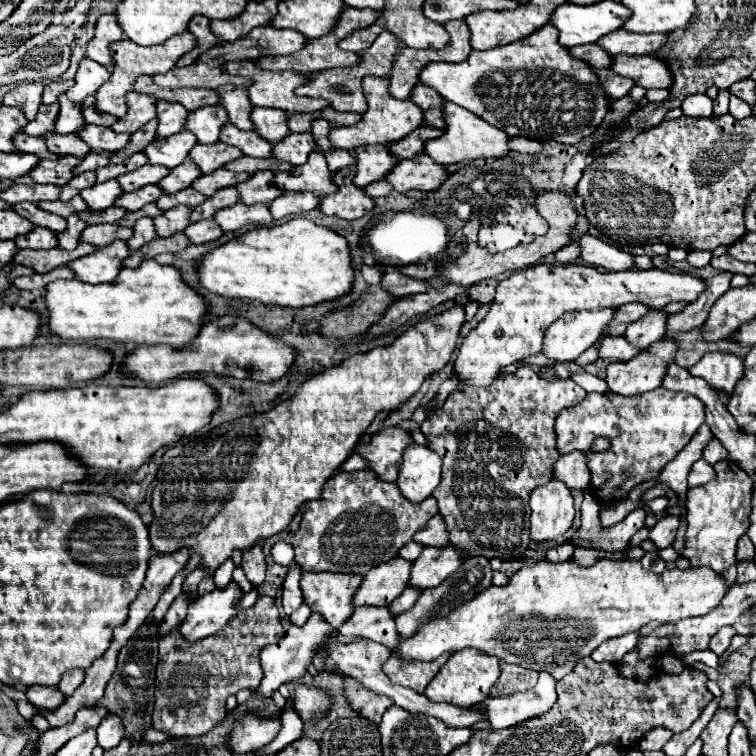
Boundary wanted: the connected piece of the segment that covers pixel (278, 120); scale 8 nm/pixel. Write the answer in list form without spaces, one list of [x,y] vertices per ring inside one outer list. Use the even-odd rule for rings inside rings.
[[[254,108],[250,114],[250,120],[254,124],[254,130],[268,142],[276,144],[280,138],[288,134],[286,126],[286,112],[284,110],[274,110],[274,108]]]

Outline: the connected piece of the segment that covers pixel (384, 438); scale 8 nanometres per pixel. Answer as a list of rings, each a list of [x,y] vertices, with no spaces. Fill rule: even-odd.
[[[388,426],[372,434],[368,446],[360,446],[360,454],[370,462],[370,468],[386,478],[388,482],[396,480],[402,464],[402,454],[408,446],[414,444],[414,438],[408,430],[400,426]]]

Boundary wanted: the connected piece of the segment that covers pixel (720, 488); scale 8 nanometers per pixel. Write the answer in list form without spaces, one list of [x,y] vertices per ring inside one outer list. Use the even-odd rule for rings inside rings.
[[[728,460],[716,462],[714,470],[716,480],[688,490],[688,532],[682,556],[690,558],[692,566],[712,566],[712,570],[722,574],[736,562],[736,542],[748,530],[752,480],[740,466]]]

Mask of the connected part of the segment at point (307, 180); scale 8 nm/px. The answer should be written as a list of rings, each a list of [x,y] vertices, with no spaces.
[[[312,150],[308,162],[302,166],[294,166],[290,172],[276,172],[274,186],[280,190],[292,192],[314,192],[314,194],[332,194],[336,190],[332,182],[332,172],[324,162],[324,154],[320,150]]]

